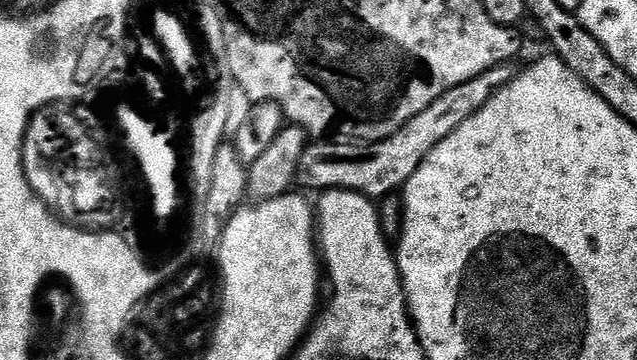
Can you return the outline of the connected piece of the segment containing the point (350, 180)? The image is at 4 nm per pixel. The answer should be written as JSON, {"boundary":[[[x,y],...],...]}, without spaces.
{"boundary":[[[502,64],[483,72],[483,76],[475,76],[475,80],[467,80],[467,84],[459,84],[459,88],[451,88],[451,92],[443,92],[435,104],[423,108],[419,116],[412,118],[406,126],[399,128],[389,138],[381,142],[362,142],[357,140],[313,140],[306,145],[303,156],[299,160],[297,182],[310,186],[316,192],[327,190],[353,190],[374,200],[382,200],[400,191],[406,182],[415,176],[415,168],[423,164],[423,160],[435,147],[463,120],[471,120],[479,108],[483,108],[504,86],[515,76],[514,67]]]}

